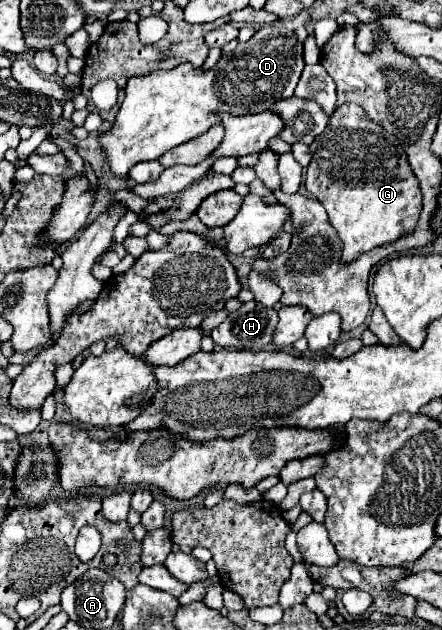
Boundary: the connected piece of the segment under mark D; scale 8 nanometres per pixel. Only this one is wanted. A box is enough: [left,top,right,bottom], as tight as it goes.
[98,26,302,178]

